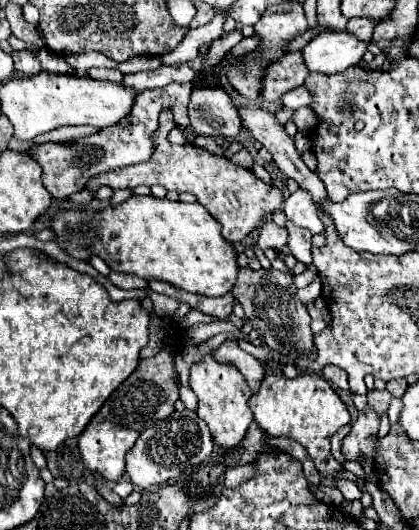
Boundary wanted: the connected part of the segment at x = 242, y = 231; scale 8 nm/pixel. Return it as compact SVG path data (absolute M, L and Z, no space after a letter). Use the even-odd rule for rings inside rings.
M169 110L159 116L159 130L155 134L155 154L151 160L119 170L111 170L107 174L99 174L87 182L89 190L97 190L101 186L117 188L135 188L139 184L147 186L165 186L167 190L191 192L197 196L199 204L207 208L207 212L223 226L223 238L231 244L243 242L261 222L273 214L283 204L283 192L275 186L263 184L251 170L235 166L225 156L215 156L195 144L171 144L169 132L175 128L173 114Z

